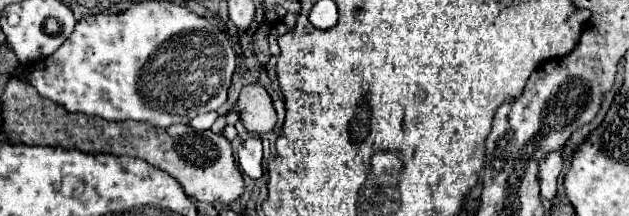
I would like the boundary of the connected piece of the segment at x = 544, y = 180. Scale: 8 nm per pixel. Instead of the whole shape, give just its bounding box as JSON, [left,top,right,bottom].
[540,152,562,198]

